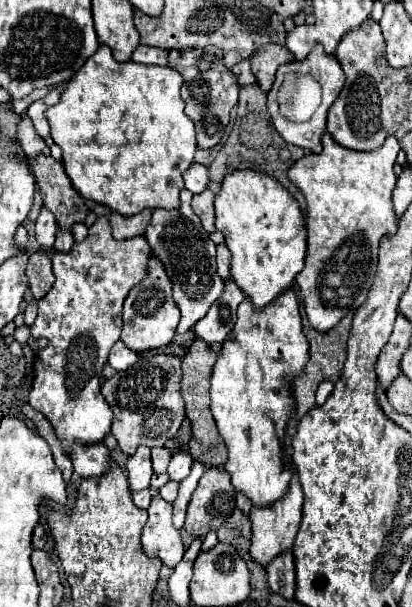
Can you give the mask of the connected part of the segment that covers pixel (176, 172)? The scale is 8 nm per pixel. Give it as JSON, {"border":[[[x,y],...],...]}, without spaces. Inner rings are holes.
{"border":[[[100,45],[94,57],[66,83],[60,101],[46,111],[54,143],[62,149],[64,169],[74,189],[92,201],[108,205],[122,215],[134,215],[144,207],[178,207],[178,193],[184,187],[182,175],[194,161],[194,121],[184,115],[180,97],[182,75],[172,67],[118,63],[110,47]]]}

